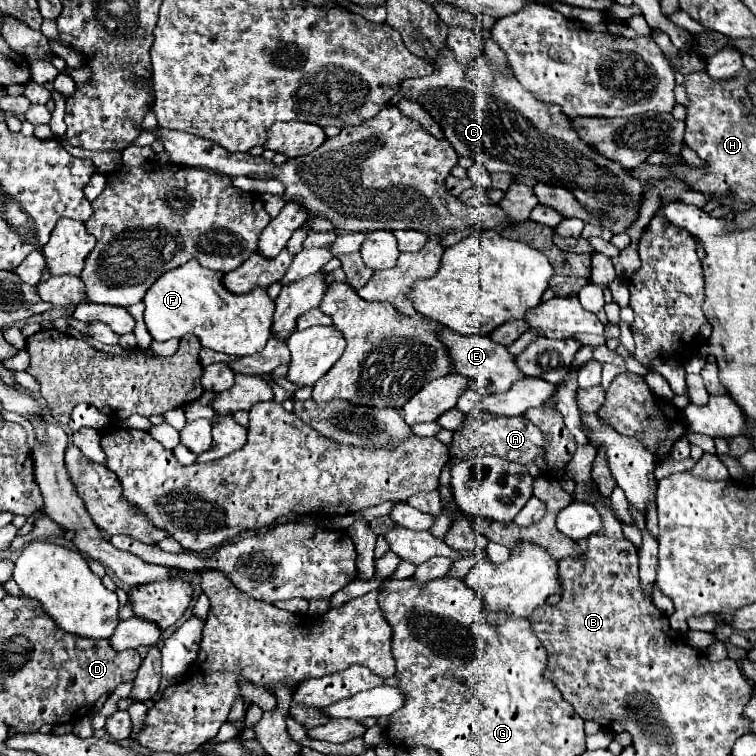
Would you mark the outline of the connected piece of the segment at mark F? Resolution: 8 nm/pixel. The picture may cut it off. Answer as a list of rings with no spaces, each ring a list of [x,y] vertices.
[[[196,260],[186,262],[178,270],[162,274],[144,296],[144,322],[150,336],[158,342],[194,334],[204,348],[230,356],[248,356],[260,352],[272,328],[274,302],[264,288],[248,294],[232,294],[224,288],[220,272],[202,268]]]

